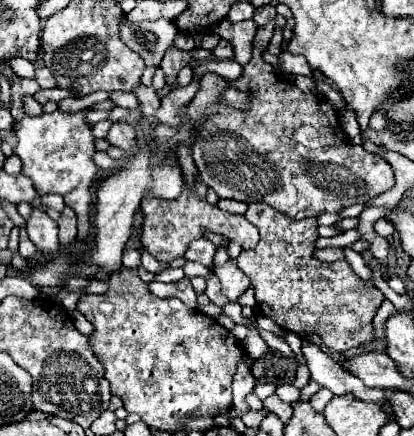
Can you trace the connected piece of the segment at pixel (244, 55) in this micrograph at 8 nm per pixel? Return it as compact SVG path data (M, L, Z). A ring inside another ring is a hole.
M224 19L224 21L220 21L220 25L216 25L214 33L218 33L228 43L232 43L234 59L240 65L246 65L252 57L252 41L254 41L256 27L258 25L252 19L240 21L240 23L230 23L228 19Z

